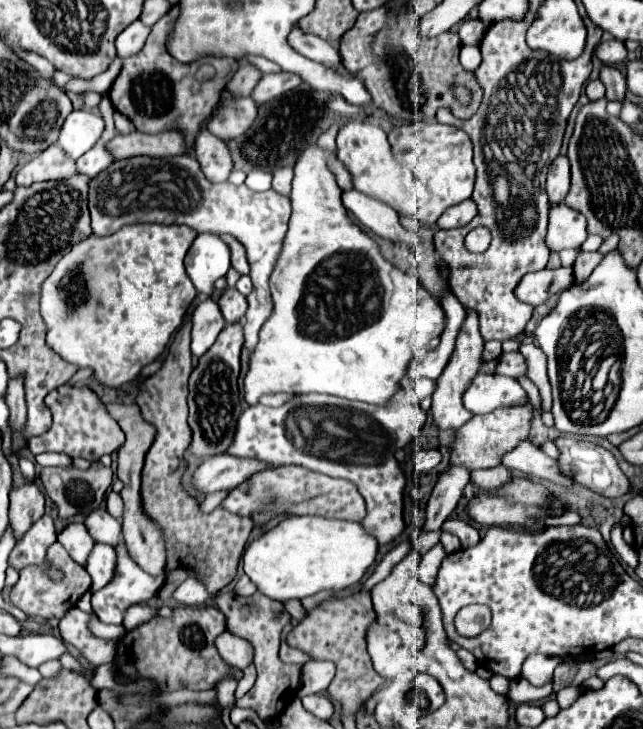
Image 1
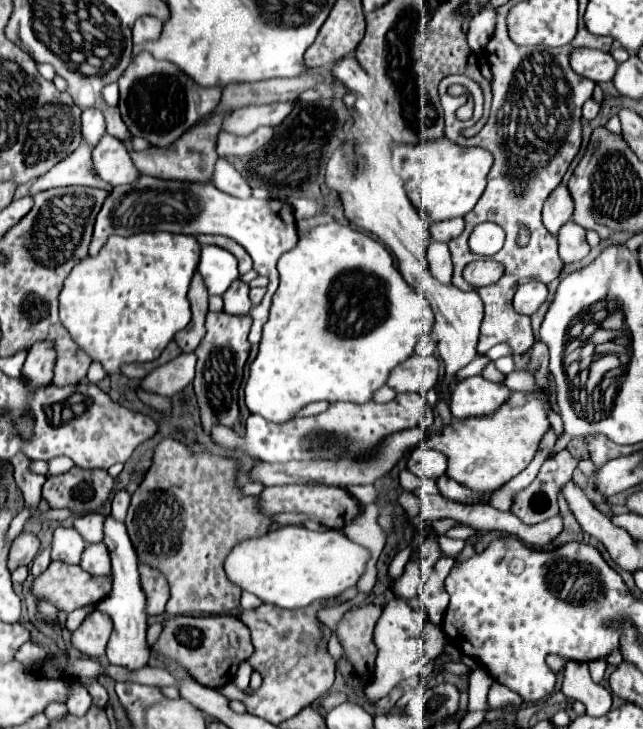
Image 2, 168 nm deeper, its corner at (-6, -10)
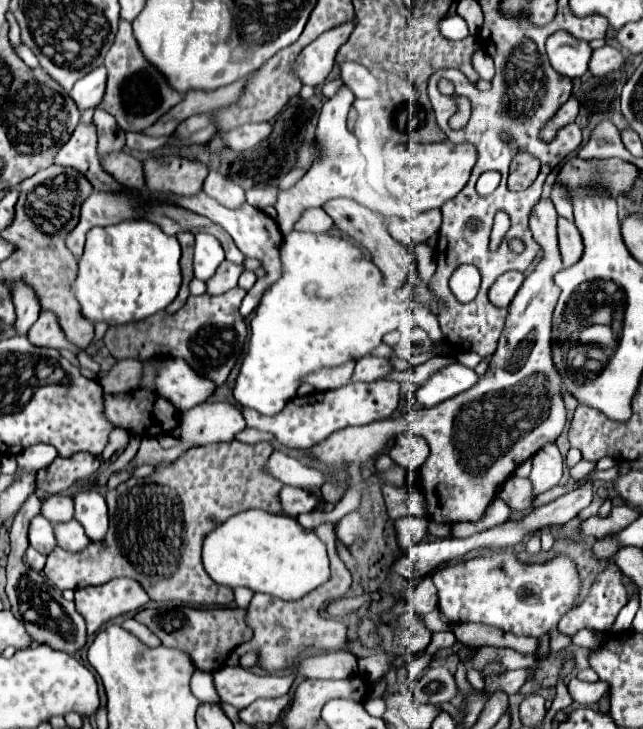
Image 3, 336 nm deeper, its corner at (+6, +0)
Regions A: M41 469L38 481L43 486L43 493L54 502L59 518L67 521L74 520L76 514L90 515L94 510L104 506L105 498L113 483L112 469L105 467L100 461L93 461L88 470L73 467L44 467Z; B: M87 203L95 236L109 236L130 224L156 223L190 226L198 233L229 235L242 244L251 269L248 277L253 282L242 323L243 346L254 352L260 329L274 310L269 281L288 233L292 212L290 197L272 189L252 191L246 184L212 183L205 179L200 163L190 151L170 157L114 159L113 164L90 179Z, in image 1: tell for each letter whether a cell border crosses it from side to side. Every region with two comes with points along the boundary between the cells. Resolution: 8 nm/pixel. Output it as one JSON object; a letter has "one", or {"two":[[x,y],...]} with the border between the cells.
{"A":"one","B":"one"}

